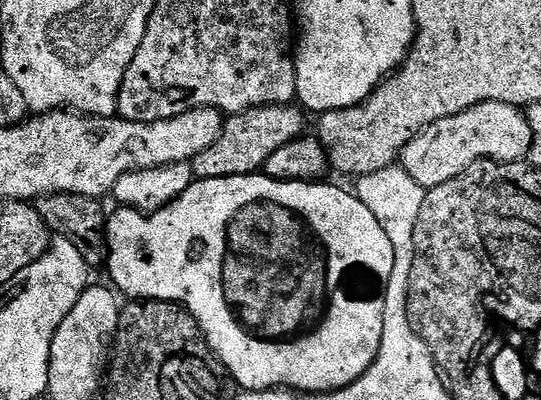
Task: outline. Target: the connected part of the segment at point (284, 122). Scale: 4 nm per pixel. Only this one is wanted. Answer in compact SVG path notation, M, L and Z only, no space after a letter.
M296 105L255 107L240 115L227 116L222 137L194 161L195 174L202 179L257 174L274 149L282 149L282 145L290 145L290 141L305 134L303 117L301 108Z

